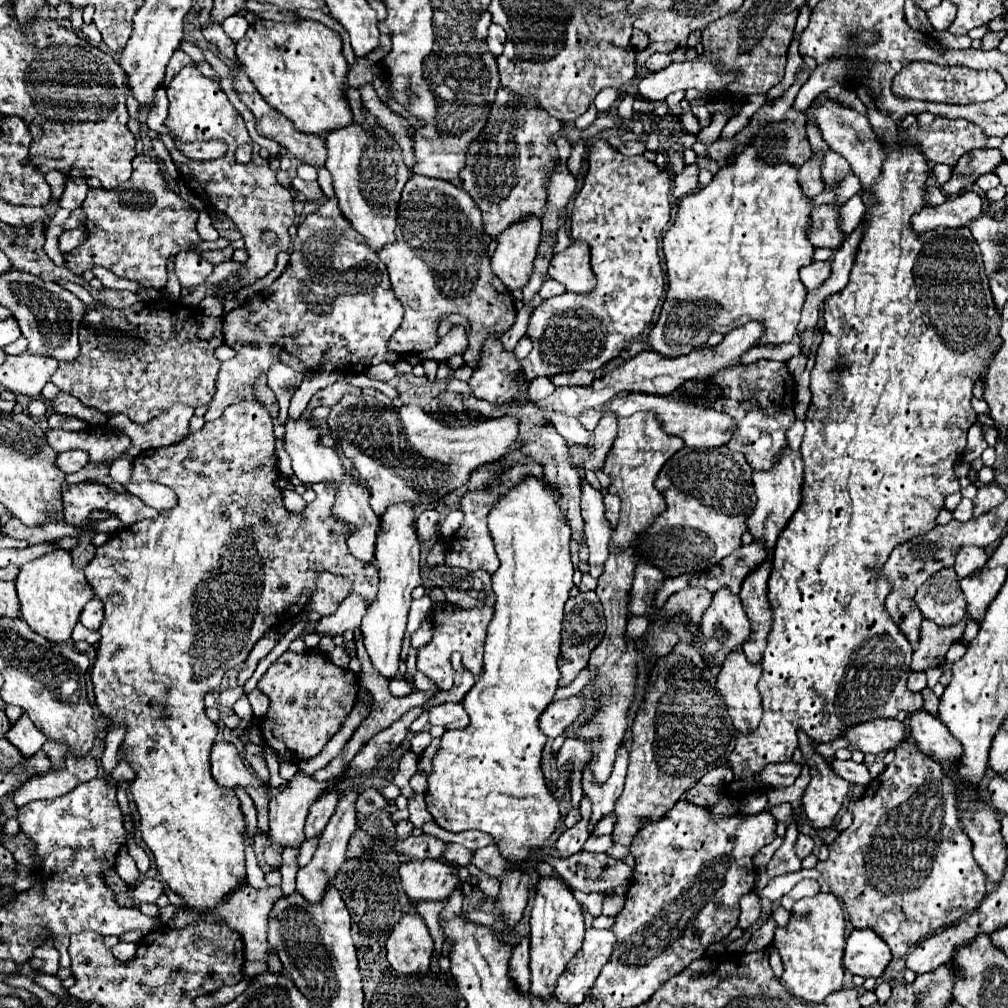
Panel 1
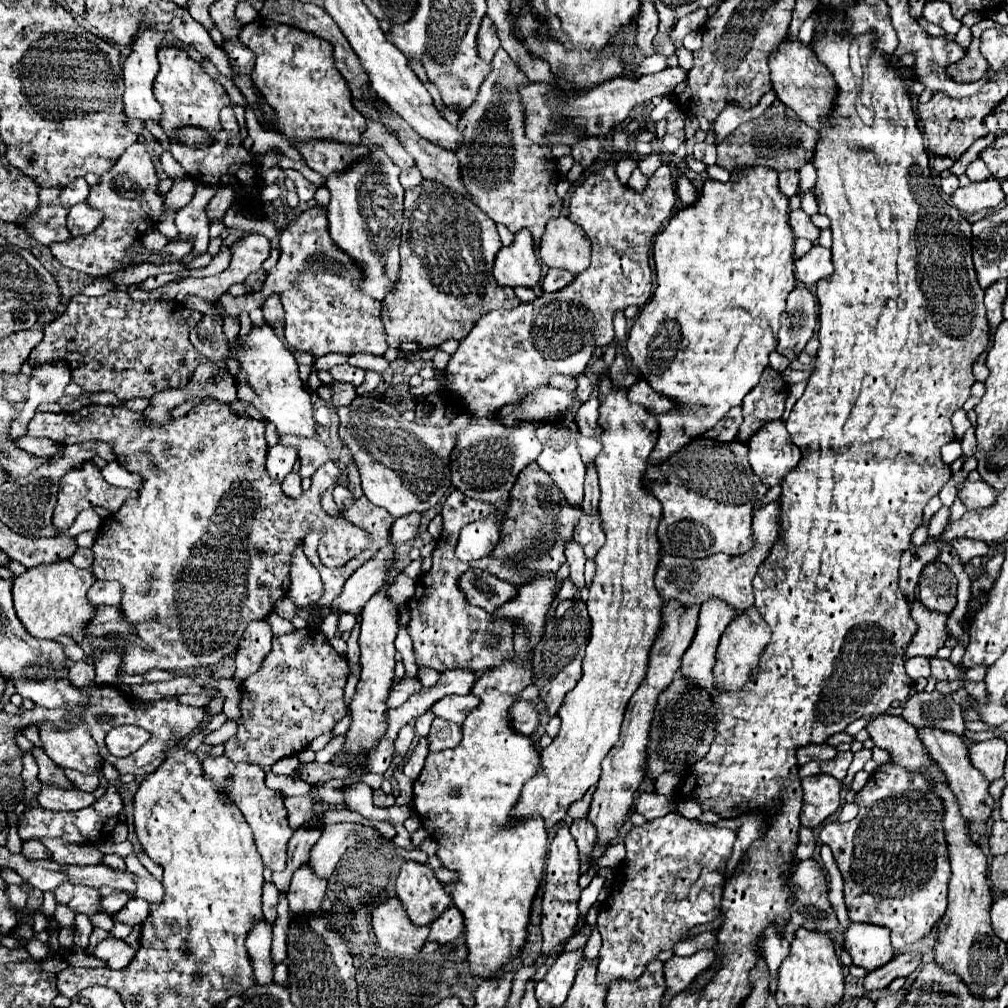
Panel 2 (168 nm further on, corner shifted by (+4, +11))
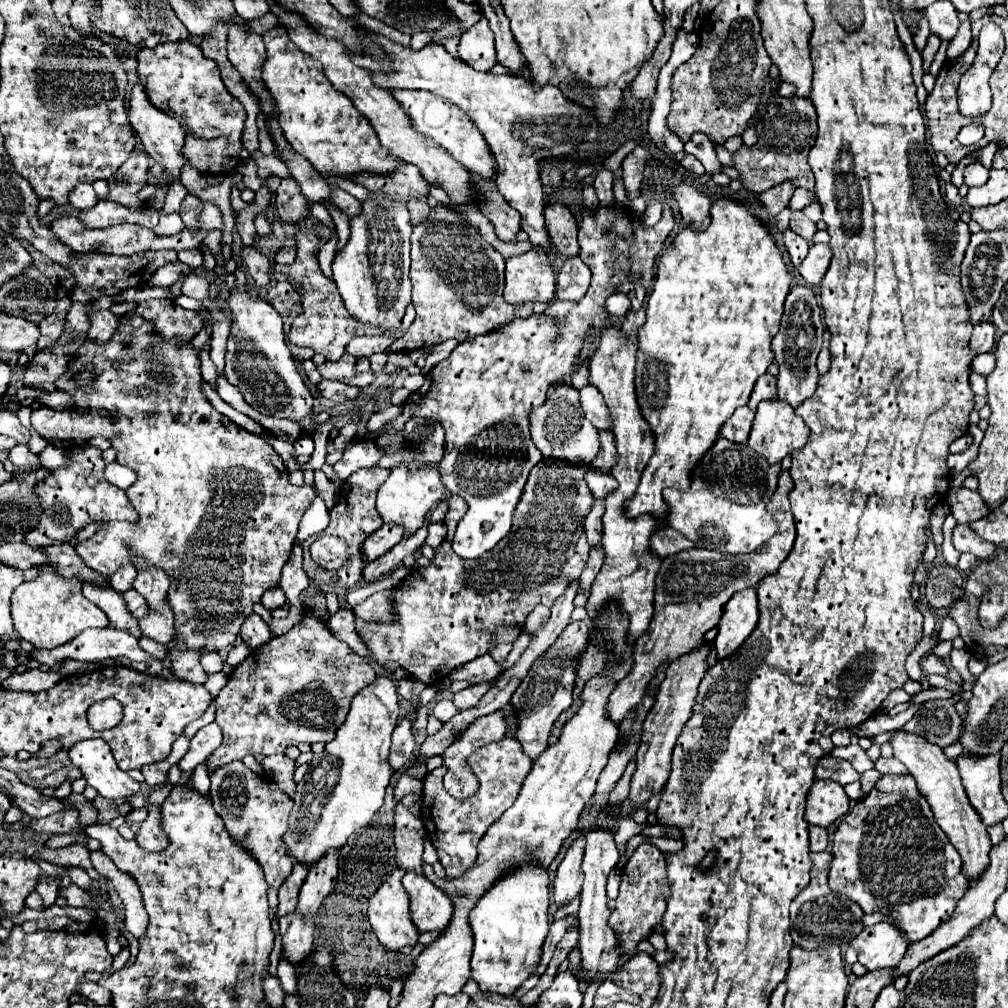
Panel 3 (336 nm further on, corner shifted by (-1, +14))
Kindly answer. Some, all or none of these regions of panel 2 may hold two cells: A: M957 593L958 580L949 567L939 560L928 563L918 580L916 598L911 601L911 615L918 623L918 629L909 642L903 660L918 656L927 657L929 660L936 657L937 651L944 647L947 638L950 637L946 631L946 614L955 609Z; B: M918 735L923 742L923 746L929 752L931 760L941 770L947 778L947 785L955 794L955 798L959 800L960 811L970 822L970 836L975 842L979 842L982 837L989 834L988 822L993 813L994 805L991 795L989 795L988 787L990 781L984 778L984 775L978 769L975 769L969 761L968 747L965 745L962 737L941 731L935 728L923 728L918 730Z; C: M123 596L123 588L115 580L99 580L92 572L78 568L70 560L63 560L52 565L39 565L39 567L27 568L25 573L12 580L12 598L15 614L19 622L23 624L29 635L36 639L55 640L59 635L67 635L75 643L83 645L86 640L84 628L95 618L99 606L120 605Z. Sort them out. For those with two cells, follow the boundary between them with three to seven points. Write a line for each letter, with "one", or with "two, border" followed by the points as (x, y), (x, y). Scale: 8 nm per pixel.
A: two, border (916, 597), (927, 609), (945, 614)
B: one
C: two, border (96, 579), (86, 591), (86, 597), (98, 606)

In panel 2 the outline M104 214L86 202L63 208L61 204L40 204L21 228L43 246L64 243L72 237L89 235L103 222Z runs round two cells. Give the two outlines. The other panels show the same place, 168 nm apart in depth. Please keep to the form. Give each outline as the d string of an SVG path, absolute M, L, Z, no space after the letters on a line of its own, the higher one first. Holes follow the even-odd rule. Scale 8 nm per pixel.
M86 202L68 208L66 227L72 237L89 235L103 222L104 214Z
M40 204L39 208L27 222L21 224L21 228L27 231L29 238L33 237L43 246L48 246L53 243L64 243L72 239L71 233L66 227L66 217L68 208L63 208L61 204Z

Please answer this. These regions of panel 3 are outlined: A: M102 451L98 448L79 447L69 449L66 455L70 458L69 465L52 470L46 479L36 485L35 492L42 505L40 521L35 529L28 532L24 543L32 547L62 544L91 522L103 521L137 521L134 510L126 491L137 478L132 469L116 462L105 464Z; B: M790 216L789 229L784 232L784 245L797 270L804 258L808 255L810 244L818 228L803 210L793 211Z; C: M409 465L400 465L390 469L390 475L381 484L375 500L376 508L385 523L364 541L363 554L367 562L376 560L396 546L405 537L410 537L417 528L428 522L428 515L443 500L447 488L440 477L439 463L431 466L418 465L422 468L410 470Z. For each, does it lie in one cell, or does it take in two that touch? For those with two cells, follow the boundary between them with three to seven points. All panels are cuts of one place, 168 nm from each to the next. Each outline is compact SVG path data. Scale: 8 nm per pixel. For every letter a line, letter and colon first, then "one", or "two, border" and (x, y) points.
A: two, border (106, 465), (104, 476), (113, 485), (124, 491)
B: two, border (788, 229), (795, 231), (809, 244)
C: two, border (385, 523), (398, 523), (404, 529), (405, 536)

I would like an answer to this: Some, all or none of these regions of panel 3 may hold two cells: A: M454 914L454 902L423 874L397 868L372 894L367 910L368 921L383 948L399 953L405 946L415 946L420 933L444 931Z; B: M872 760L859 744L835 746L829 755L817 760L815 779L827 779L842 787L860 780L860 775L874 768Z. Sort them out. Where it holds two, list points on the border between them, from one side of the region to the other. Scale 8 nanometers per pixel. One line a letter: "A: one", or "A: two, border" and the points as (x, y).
A: two, border (406, 871), (400, 880), (401, 886), (408, 897), (411, 921), (421, 932)
B: two, border (828, 755), (845, 759), (860, 774)

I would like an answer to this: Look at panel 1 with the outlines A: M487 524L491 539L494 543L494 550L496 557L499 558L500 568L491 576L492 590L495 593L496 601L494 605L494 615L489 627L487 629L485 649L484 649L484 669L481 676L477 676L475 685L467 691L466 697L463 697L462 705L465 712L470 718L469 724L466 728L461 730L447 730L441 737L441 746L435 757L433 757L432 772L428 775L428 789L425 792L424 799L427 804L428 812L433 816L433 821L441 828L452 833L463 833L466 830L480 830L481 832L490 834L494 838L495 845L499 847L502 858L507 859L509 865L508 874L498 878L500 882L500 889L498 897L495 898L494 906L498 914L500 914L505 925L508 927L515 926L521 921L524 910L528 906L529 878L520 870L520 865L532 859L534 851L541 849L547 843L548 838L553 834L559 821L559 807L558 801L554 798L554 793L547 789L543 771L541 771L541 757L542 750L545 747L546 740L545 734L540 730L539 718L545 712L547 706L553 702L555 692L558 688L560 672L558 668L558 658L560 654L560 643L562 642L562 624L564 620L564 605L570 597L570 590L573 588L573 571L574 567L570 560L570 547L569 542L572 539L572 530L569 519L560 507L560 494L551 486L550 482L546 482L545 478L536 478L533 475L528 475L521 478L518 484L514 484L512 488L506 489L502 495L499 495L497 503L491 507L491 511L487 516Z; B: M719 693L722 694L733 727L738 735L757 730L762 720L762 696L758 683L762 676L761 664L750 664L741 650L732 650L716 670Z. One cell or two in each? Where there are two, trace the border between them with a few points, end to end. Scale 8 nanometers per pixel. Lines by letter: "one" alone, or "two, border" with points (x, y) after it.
A: one
B: one

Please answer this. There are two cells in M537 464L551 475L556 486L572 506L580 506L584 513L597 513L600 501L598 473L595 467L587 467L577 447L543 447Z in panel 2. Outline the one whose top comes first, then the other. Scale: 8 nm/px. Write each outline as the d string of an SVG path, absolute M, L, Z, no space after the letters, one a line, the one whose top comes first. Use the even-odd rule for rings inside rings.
M543 447L537 464L551 475L556 486L572 506L580 506L584 497L586 464L577 447Z
M587 467L584 481L584 497L580 507L584 513L597 513L599 501L600 488L597 470L595 467Z

